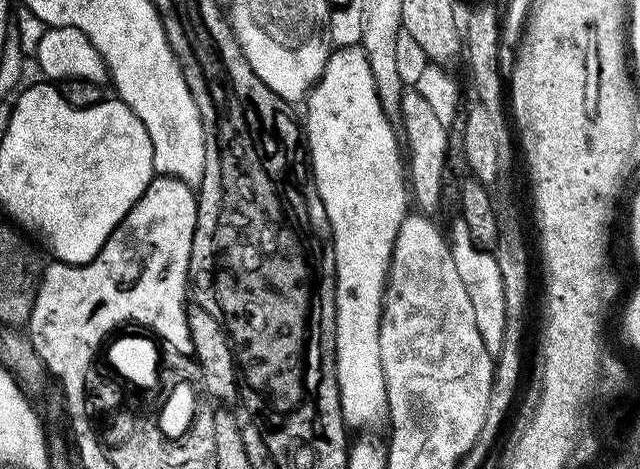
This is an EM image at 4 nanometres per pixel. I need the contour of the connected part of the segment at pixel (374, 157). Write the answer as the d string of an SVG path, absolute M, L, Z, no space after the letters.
M337 47L329 55L324 73L312 85L306 97L307 104L306 147L310 157L310 175L322 198L322 206L326 206L336 255L336 377L340 405L344 423L349 429L372 428L388 414L386 378L382 370L378 334L392 247L404 217L410 212L406 164L402 159L401 145L400 148L396 145L396 132L388 121L391 120L389 113L380 105L374 74L370 74L370 62L363 48Z

